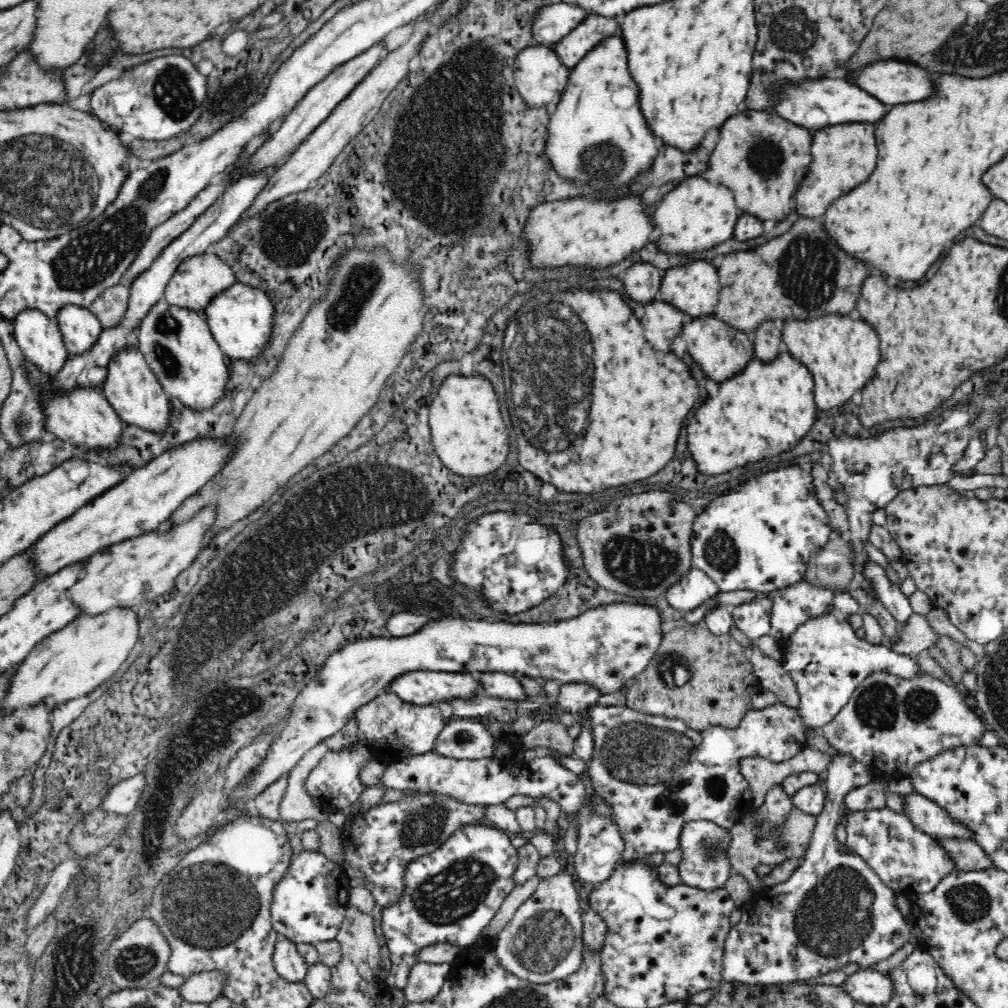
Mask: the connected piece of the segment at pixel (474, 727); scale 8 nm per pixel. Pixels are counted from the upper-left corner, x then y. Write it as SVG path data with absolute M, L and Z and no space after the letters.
M461 718L444 725L430 751L443 758L482 759L492 757L492 750L494 737L485 725Z

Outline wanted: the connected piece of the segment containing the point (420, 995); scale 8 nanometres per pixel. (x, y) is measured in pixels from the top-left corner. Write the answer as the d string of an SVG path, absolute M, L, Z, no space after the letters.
M418 961L408 972L408 984L402 988L406 1003L430 1002L440 992L449 976L450 964Z

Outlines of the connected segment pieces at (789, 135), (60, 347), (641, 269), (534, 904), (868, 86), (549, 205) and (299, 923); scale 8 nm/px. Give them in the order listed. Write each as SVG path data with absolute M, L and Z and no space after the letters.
M746 110L724 122L704 178L712 184L730 188L740 210L762 220L784 220L788 212L796 208L794 194L812 160L812 136L806 128L790 124L778 114L768 112L771 111Z
M28 308L12 319L12 325L14 325L14 338L25 358L33 362L40 372L55 378L67 361L69 351L64 344L64 337L58 328L56 318L50 318L41 310Z
M646 262L630 266L624 272L622 280L622 292L640 303L650 302L658 294L662 276L658 268Z
M562 872L539 880L537 890L497 934L494 947L499 963L514 976L546 984L562 980L580 968L584 944L578 892L572 877Z
M874 60L872 66L850 74L850 82L872 94L884 104L906 104L928 98L934 88L930 74L918 66L900 64L896 60Z
M582 196L582 198L570 198L570 200L558 200L558 202L544 202L532 210L528 224L524 228L524 238L532 246L530 260L534 266L590 266L590 268L602 268L610 264L619 264L624 258L636 250L640 250L648 241L648 236L654 229L653 220L646 214L648 210L640 204L640 196L622 196L616 200L616 204L608 204L606 200Z
M302 850L274 886L270 906L272 929L281 938L290 939L296 944L334 940L334 936L340 932L351 891L343 881L343 872L341 865L330 861L319 850Z

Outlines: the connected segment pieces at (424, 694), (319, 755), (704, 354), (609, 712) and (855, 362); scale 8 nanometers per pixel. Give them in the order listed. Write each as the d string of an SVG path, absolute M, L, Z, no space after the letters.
M412 670L394 679L388 686L392 694L416 706L450 702L457 697L470 699L475 693L482 693L479 682L470 673Z
M324 742L316 744L292 768L287 776L286 792L279 806L280 820L286 820L286 822L300 822L300 820L308 819L316 822L329 820L329 814L322 811L313 802L308 791L306 791L306 787L304 787L307 776L318 766L318 762L326 756L328 749L327 744Z
M708 316L706 322L702 324L684 324L684 340L688 346L688 354L692 354L692 358L700 364L700 368L712 378L712 380L728 380L734 374L742 372L744 366L748 364L748 360L755 354L749 333L736 330L727 322L720 320L714 316L714 320Z
M781 702L763 708L762 710L752 709L748 711L738 728L727 729L721 726L711 726L707 730L697 731L691 729L683 720L671 719L661 716L650 716L626 705L620 706L600 706L592 705L587 709L587 720L591 724L591 731L594 741L594 750L592 762L590 762L591 781L594 782L594 792L597 796L601 796L611 807L614 813L615 820L619 826L620 836L624 839L623 858L636 859L644 858L646 855L654 854L655 852L670 852L679 848L680 837L683 828L692 821L710 821L722 829L736 830L737 826L742 822L743 818L751 810L753 804L752 791L748 781L741 774L741 763L748 758L762 758L770 760L776 764L782 763L794 758L796 754L800 754L804 748L807 748L807 729L802 722L802 717L799 711L791 706L786 706Z
M824 314L810 320L788 318L779 323L783 346L813 374L816 404L822 410L830 410L851 400L854 390L864 388L872 378L880 360L878 336L868 322L852 320L846 314Z

